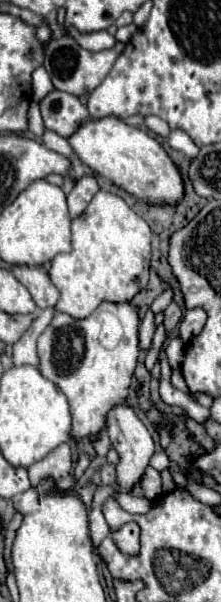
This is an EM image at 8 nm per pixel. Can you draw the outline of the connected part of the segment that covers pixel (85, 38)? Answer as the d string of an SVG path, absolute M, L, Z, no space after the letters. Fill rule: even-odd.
M67 27L65 33L69 37L73 37L83 49L89 51L103 51L103 49L111 49L115 45L115 37L109 35L107 31L93 31L93 33L79 33L73 27Z

